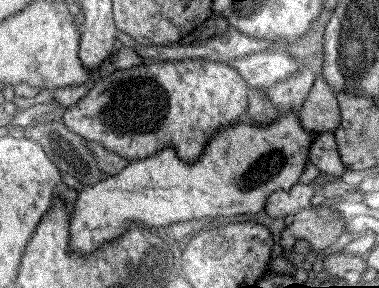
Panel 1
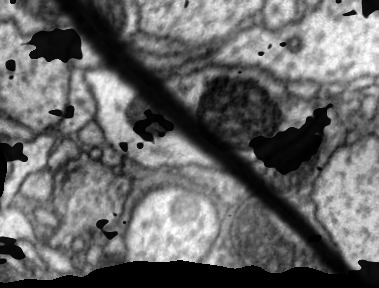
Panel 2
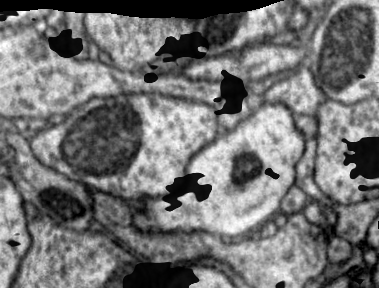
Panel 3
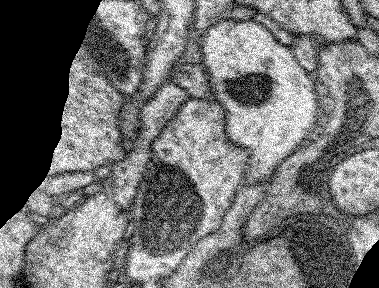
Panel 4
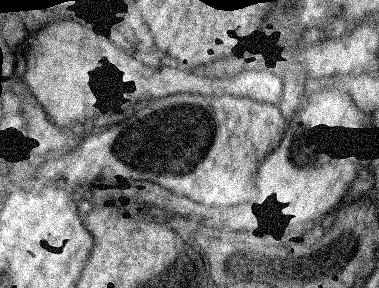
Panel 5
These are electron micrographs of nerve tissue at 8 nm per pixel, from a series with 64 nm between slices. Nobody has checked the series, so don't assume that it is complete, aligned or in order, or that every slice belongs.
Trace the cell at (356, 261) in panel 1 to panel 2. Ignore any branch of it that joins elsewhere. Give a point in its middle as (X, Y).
(88, 197)

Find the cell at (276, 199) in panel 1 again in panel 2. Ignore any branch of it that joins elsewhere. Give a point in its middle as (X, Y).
(108, 158)

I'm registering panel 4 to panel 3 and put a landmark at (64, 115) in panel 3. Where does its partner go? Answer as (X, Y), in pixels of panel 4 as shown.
(127, 231)

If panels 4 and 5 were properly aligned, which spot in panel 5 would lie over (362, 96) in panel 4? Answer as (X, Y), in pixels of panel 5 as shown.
(342, 258)

